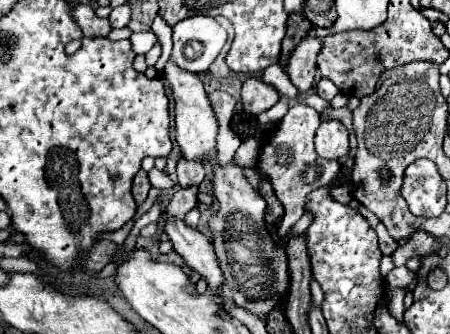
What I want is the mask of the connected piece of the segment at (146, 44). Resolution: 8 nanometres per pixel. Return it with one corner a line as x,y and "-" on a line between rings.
152,29
150,31
138,31
138,33
130,35
130,45
132,45
132,51
136,55
146,55
156,43
158,43
158,37

